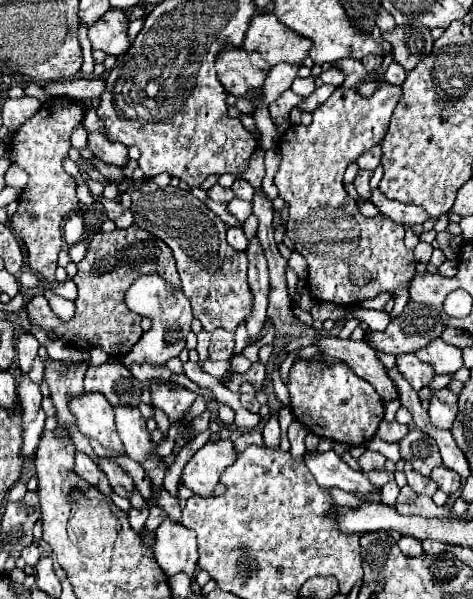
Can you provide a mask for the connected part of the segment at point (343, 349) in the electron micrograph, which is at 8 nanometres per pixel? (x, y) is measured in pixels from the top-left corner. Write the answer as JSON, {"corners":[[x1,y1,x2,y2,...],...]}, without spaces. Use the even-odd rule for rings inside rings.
{"corners":[[328,337,328,339,320,339,316,345,322,349,324,355,330,355,338,361,344,361,344,365,352,367,352,371,358,377,370,381,370,385,376,389,376,393,384,401,392,401,392,399,398,397,398,391,396,391,394,383,386,375,386,369,378,361,374,349,368,347,368,343]]}

